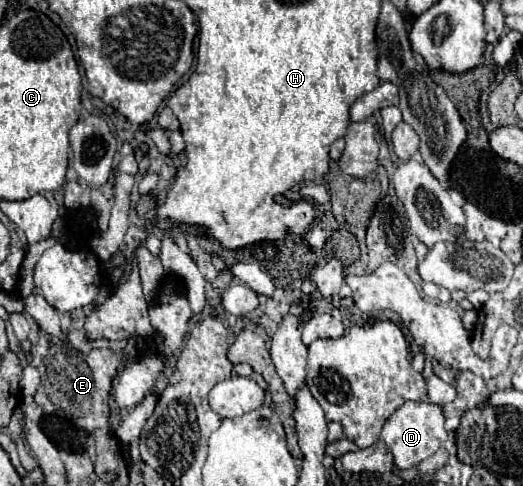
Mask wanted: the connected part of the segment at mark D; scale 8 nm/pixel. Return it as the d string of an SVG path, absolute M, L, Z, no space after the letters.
M405 401L381 427L381 437L379 437L387 449L393 455L395 467L397 469L411 469L419 465L423 459L431 457L445 441L447 441L447 431L445 431L445 415L441 405L433 403L417 403L417 401Z

